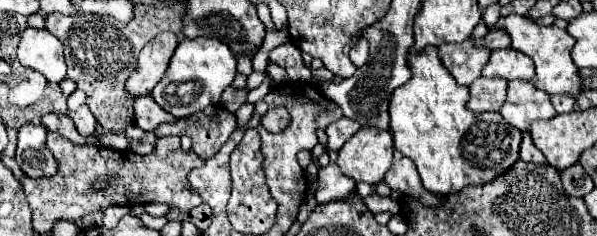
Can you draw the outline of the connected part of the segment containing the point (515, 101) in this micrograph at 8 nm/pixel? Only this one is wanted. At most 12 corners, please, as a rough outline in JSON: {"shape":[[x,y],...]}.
{"shape":[[509,81],[499,111],[507,123],[529,131],[557,111],[531,81]]}

